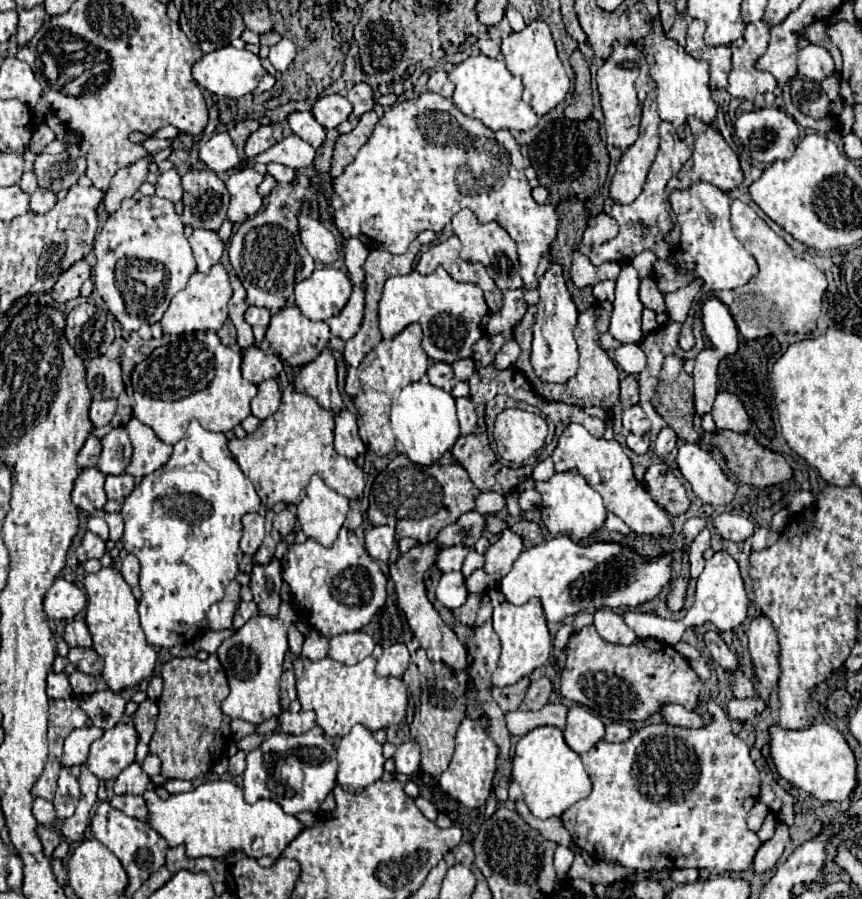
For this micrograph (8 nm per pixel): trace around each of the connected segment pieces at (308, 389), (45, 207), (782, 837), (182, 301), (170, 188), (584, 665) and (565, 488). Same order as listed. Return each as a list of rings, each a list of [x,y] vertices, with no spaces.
[[[327,346],[315,360],[303,364],[293,382],[295,392],[313,396],[323,408],[339,412],[343,406],[339,388],[337,388],[337,370],[331,348]]]
[[[37,188],[33,194],[31,194],[31,210],[37,212],[37,214],[45,214],[49,212],[57,202],[57,194],[51,192],[51,190],[43,190],[43,188]]]
[[[779,824],[775,830],[775,836],[771,840],[763,842],[755,854],[755,860],[753,860],[755,874],[763,874],[763,872],[773,870],[785,850],[787,842],[789,842],[789,828],[785,824]]]
[[[215,264],[209,274],[195,272],[189,278],[189,284],[185,290],[177,292],[167,308],[167,312],[161,318],[161,326],[165,334],[182,335],[184,333],[197,332],[197,330],[219,330],[227,320],[227,304],[231,300],[231,282],[229,272],[223,264]]]
[[[171,168],[163,174],[159,174],[155,188],[157,188],[157,196],[167,198],[171,202],[179,202],[183,196],[183,186],[181,186],[181,176],[179,176],[177,168]]]
[[[591,624],[571,634],[565,652],[567,662],[561,672],[561,694],[599,712],[607,720],[641,722],[657,714],[659,706],[679,704],[693,710],[699,702],[703,682],[691,670],[689,662],[665,642],[637,640],[631,646],[619,646],[603,640]]]
[[[563,472],[563,474],[553,474],[547,482],[537,482],[535,484],[537,492],[543,498],[543,508],[541,508],[541,518],[547,530],[557,536],[557,534],[567,534],[569,538],[581,542],[589,538],[593,532],[601,530],[607,518],[607,510],[603,504],[603,498],[599,492],[591,490],[589,484],[585,482],[583,476],[577,472]]]

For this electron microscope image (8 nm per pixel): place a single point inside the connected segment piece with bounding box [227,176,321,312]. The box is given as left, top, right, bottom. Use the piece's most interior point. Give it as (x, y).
(265, 252)

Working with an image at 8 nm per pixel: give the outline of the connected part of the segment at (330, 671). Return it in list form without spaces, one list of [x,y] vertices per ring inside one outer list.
[[[420,648],[414,660],[411,660],[411,654],[409,654],[409,666],[401,678],[397,676],[379,678],[373,672],[375,662],[377,660],[373,656],[357,662],[355,666],[335,662],[331,658],[323,658],[319,662],[311,662],[305,658],[293,658],[295,678],[297,678],[297,698],[301,702],[301,708],[313,710],[317,714],[317,726],[325,732],[325,736],[343,738],[345,734],[349,734],[349,730],[355,724],[363,724],[371,732],[401,724],[405,720],[408,709],[407,684],[423,686],[425,680],[433,678],[433,666],[442,664],[431,662],[425,650]]]

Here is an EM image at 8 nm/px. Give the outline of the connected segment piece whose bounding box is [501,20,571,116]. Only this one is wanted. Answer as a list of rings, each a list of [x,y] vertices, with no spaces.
[[[535,20],[523,32],[513,32],[511,36],[507,36],[501,44],[501,52],[505,56],[505,64],[509,72],[513,76],[523,78],[523,86],[525,86],[523,100],[535,110],[537,116],[543,116],[551,112],[557,104],[565,102],[571,82],[557,56],[551,30],[543,20]]]

